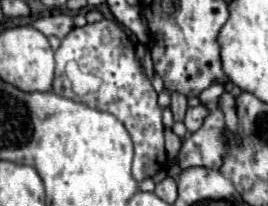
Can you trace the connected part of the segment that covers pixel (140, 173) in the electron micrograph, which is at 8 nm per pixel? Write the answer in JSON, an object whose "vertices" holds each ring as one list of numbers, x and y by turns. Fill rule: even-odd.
{"vertices":[[100,20,86,24,82,28,72,28,70,34,62,40,56,50,56,80,54,92,58,96,78,100,96,110,114,114,130,132,134,142,134,164,132,174,138,182,152,178,158,170,166,166,166,148,164,148,164,124,162,110,158,106,158,94,150,84,150,78,142,72,142,66,136,58,134,44,126,36,124,28,114,20],[68,64,76,64,76,74,84,80,68,78]]}

